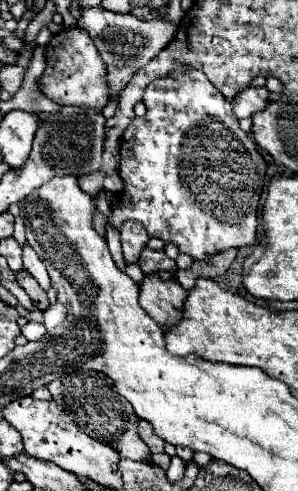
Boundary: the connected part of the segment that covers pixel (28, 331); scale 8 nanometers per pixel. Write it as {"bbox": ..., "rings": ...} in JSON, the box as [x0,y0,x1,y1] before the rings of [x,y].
{"bbox":[21,321,45,341],"rings":[[[29,321],[25,327],[21,327],[21,333],[27,337],[27,341],[37,341],[45,335],[45,327],[43,327],[43,323]]]}

